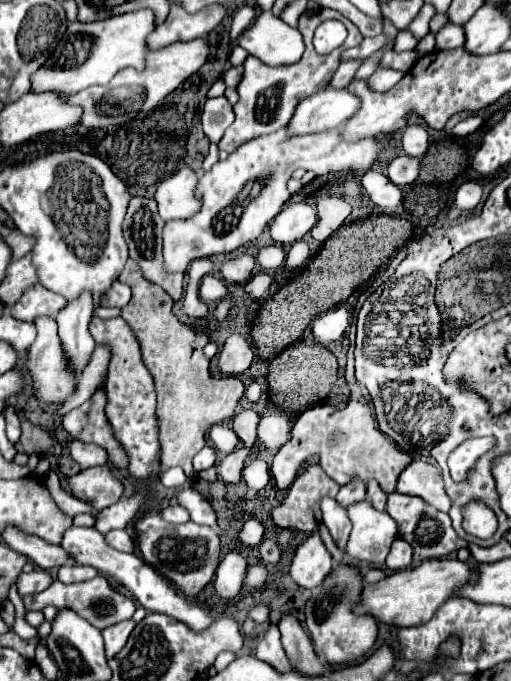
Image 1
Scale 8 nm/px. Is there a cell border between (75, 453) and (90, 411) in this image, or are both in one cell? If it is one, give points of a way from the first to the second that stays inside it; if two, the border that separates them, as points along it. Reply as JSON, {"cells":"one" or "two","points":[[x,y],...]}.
{"cells":"two","points":[[69,438],[79,439],[84,443],[95,443],[96,445],[100,445],[100,447],[103,447],[108,452],[109,461]]}

